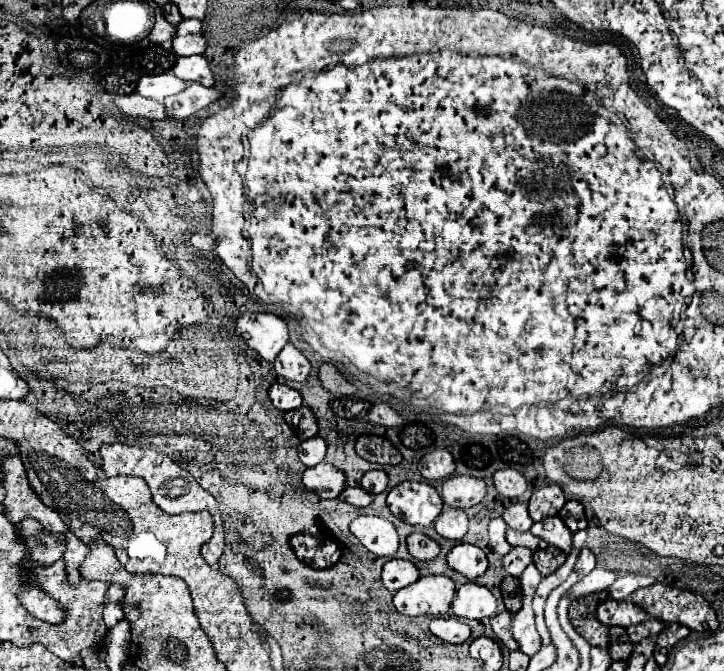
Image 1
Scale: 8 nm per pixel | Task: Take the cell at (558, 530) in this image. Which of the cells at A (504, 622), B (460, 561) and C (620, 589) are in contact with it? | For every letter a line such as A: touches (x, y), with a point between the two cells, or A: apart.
A: apart
B: apart
C: apart

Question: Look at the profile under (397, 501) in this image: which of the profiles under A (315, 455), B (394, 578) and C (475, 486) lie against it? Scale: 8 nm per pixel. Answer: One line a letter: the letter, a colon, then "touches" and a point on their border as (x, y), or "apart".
A: apart
B: apart
C: touches (441, 499)

